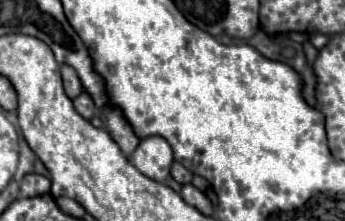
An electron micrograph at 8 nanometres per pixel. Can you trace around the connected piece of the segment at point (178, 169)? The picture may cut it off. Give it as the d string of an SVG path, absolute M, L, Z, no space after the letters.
M173 162L173 166L171 166L171 176L173 176L173 180L177 180L179 184L189 184L191 178L193 178L193 174L191 174L185 166L181 166L179 162Z

